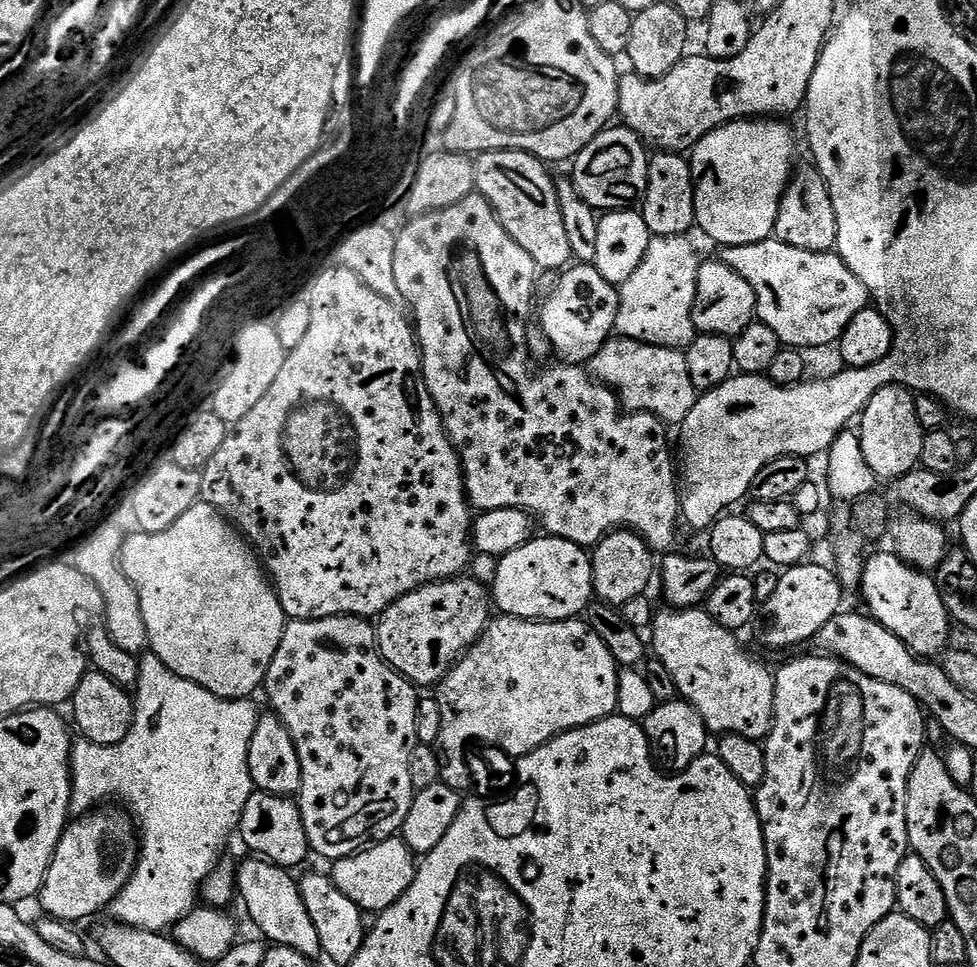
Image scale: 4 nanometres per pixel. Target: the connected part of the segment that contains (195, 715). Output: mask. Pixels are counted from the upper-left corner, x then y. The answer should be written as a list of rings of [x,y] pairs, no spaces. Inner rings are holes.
[[[155,654],[145,655],[139,666],[140,697],[135,697],[133,724],[124,740],[116,745],[96,745],[85,738],[75,741],[70,812],[79,818],[100,806],[103,800],[121,800],[136,815],[140,823],[136,870],[112,901],[110,912],[119,923],[130,928],[163,933],[197,907],[205,881],[220,864],[228,839],[231,836],[233,839],[239,829],[240,815],[254,791],[248,755],[258,724],[251,699],[224,700],[193,680],[171,672]]]

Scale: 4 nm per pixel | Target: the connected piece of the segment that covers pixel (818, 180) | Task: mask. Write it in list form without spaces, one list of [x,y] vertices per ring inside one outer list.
[[[815,166],[797,167],[788,181],[788,189],[780,200],[780,209],[776,219],[775,239],[783,244],[798,246],[798,250],[811,252],[831,252],[836,246],[838,222],[834,214],[834,202],[830,190]]]

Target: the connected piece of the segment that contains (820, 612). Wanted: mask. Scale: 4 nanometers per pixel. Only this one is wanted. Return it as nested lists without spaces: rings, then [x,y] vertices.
[[[805,562],[789,568],[783,573],[784,576],[776,584],[776,589],[768,596],[768,601],[762,604],[762,620],[764,616],[764,640],[772,648],[792,648],[795,644],[807,645],[834,618],[837,612],[841,611],[840,599],[846,596],[845,589],[840,586],[840,579],[831,567],[823,568],[820,564]]]

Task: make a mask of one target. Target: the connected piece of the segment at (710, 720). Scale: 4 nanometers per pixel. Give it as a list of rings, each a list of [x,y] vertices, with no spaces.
[[[692,607],[665,611],[653,619],[650,648],[655,659],[661,660],[673,675],[677,693],[700,711],[709,733],[732,733],[757,742],[763,741],[772,730],[776,697],[775,675],[771,671],[768,673],[766,665],[759,664],[752,656],[747,656],[743,646],[736,641],[737,633],[728,632],[722,626],[718,626],[718,622],[714,622],[714,618],[707,610]]]

